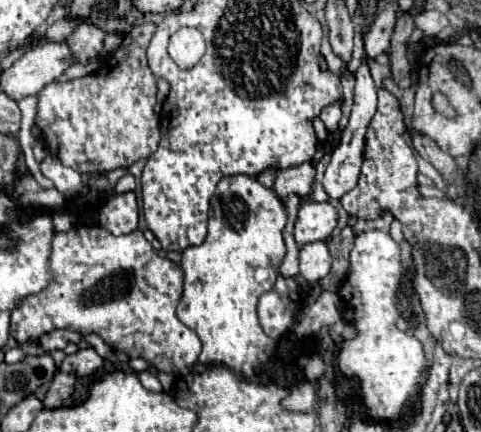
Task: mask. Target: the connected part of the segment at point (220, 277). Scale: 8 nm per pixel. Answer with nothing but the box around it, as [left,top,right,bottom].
[177,176,287,378]

